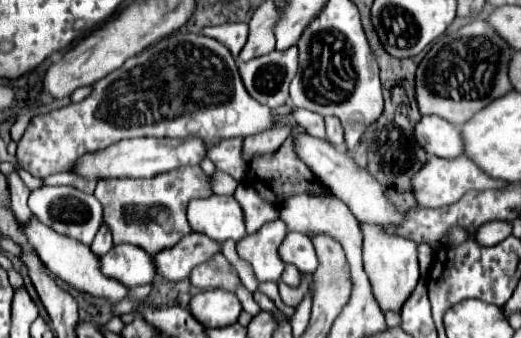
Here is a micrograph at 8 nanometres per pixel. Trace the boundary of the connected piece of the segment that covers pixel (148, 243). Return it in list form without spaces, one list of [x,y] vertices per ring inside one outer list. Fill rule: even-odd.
[[[188,165],[176,169],[174,173],[164,173],[150,179],[100,179],[94,195],[104,207],[104,223],[114,237],[114,245],[132,243],[150,255],[156,255],[174,247],[182,237],[192,233],[186,219],[186,207],[192,199],[210,197],[212,185],[200,165]]]

